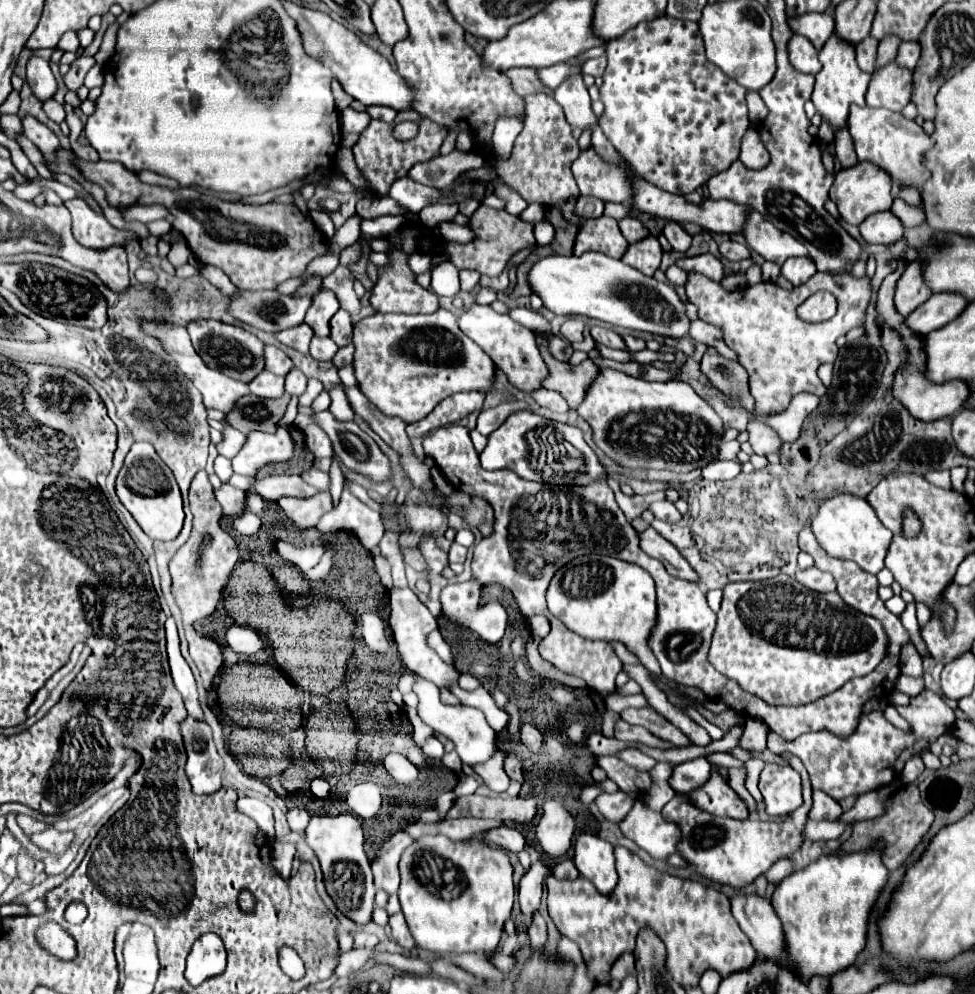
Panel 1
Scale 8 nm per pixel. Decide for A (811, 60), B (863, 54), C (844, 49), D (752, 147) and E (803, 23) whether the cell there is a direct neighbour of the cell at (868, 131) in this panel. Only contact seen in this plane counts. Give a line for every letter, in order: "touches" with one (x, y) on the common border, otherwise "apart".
A: apart
B: apart
C: touches (848, 110)
D: apart
E: apart

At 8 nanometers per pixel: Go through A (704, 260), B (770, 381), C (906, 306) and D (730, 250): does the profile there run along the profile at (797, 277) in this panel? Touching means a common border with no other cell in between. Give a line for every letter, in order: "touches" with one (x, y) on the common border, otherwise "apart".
A: apart
B: touches (807, 281)
C: apart
D: apart

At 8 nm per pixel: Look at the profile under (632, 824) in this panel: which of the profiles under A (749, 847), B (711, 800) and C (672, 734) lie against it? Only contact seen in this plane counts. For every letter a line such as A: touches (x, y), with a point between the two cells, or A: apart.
A: touches (675, 824)
B: apart
C: apart

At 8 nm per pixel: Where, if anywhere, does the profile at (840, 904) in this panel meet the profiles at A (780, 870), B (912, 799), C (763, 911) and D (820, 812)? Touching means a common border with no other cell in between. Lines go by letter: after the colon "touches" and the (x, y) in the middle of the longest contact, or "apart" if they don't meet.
A: touches (785, 877)
B: touches (869, 846)
C: touches (781, 924)
D: apart

